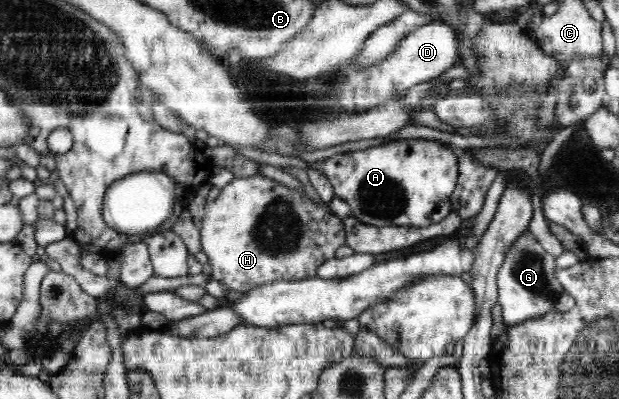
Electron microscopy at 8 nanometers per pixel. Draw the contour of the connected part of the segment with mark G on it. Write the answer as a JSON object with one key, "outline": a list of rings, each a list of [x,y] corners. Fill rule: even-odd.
{"outline":[[[530,231],[520,233],[515,239],[496,276],[499,292],[497,313],[503,318],[504,326],[541,317],[548,311],[568,312],[574,308],[575,298],[566,292],[555,276],[555,258],[546,252]]]}

